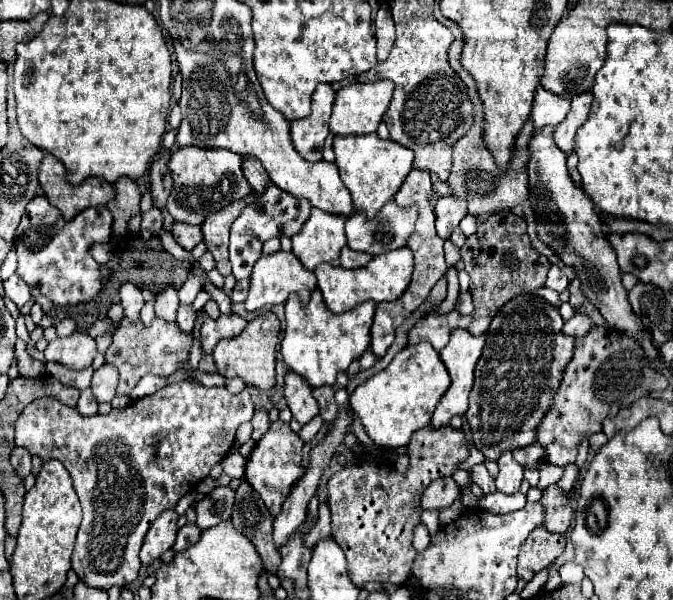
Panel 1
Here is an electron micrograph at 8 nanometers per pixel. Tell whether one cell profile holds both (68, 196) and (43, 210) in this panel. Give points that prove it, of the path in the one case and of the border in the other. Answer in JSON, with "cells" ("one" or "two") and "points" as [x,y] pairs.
{"cells":"two","points":[[43,193],[61,211],[61,215],[66,220],[73,219],[73,217],[76,217],[81,211],[89,207],[107,206]]}

